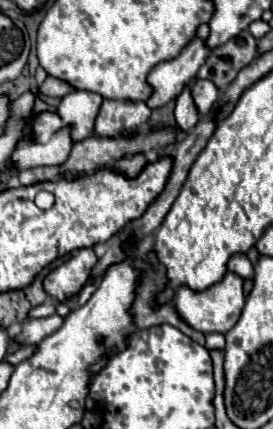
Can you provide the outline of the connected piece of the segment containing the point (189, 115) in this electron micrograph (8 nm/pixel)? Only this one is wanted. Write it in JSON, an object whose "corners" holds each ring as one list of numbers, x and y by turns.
{"corners":[[186,86,186,88,182,90,182,94,178,96,174,114,176,114,176,124,178,124,178,128,180,128,184,134,188,134,188,132,194,128,194,124,198,122,200,116,198,116,198,110,196,110,194,102,192,102,190,86]]}

